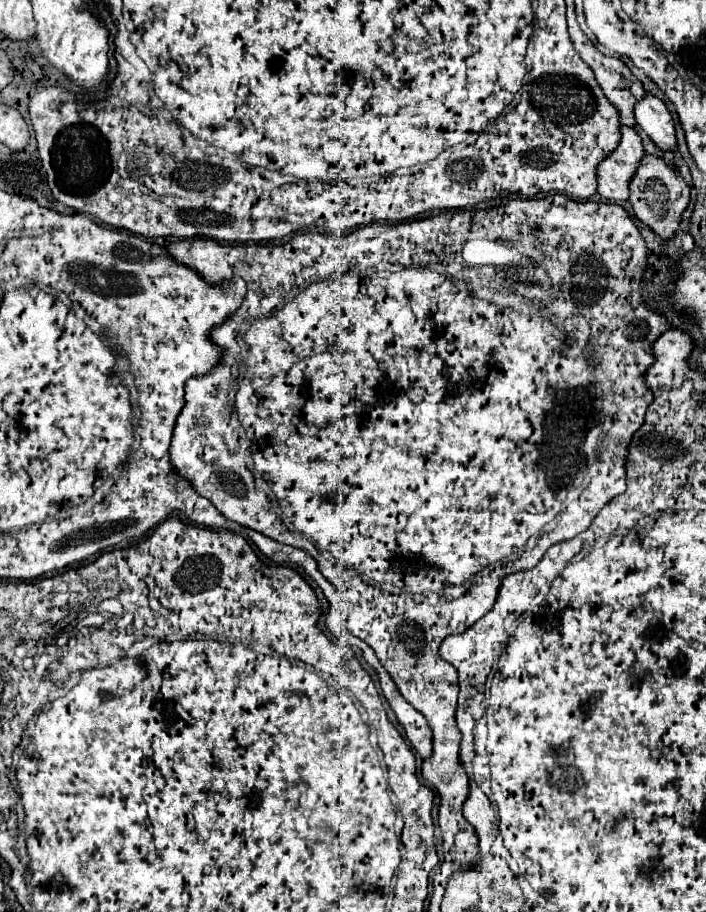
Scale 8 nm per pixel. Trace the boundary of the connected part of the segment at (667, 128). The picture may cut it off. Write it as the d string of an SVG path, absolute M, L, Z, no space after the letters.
M646 92L646 96L634 106L634 118L636 124L656 142L656 146L660 146L662 150L674 148L674 122L666 104L660 98Z

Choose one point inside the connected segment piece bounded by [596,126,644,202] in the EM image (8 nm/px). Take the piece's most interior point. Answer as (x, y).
(613, 173)

